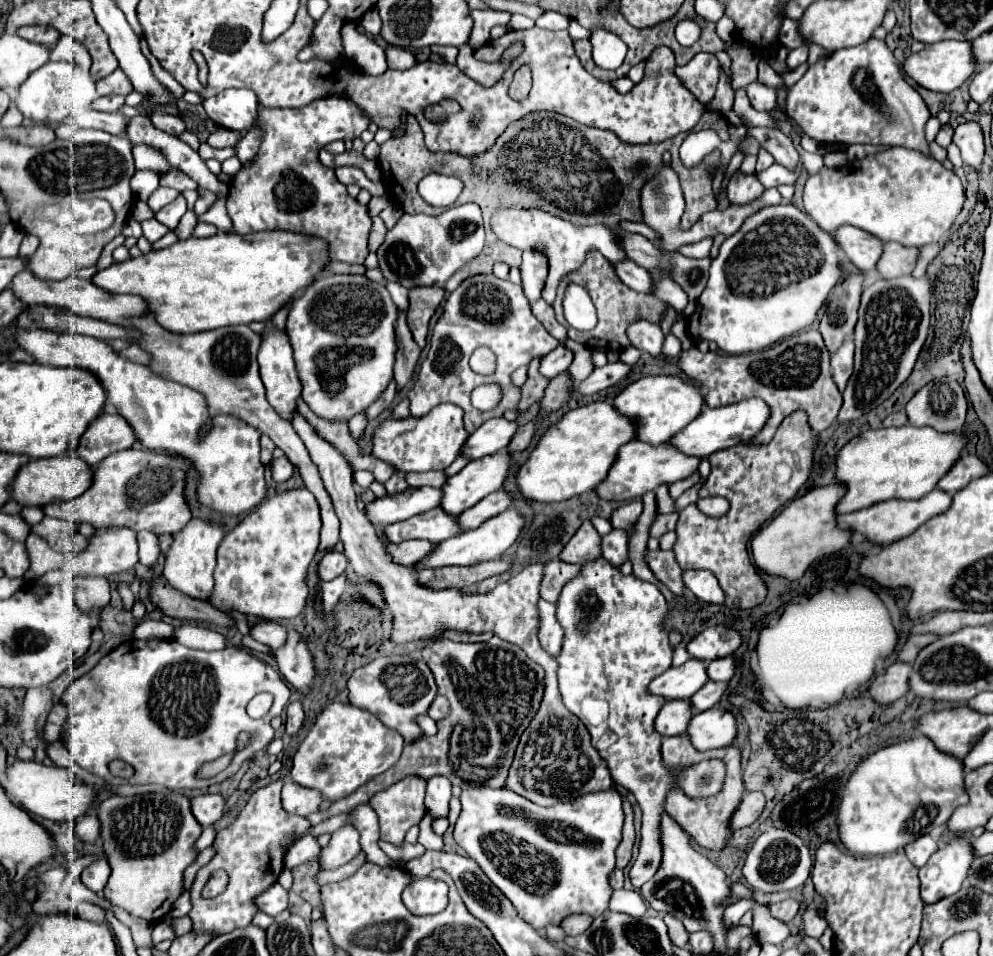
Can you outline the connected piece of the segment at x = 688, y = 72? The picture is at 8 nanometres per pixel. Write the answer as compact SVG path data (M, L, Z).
M700 52L686 66L676 68L676 74L678 78L682 78L684 86L688 86L692 94L696 94L696 98L702 104L708 104L716 92L718 68L720 68L720 62L716 60L714 54Z

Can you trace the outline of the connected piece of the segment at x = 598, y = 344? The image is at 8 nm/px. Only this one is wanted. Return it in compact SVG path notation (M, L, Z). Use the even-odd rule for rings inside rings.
M598 250L588 252L584 264L582 264L578 270L574 270L574 272L570 272L568 276L562 278L562 282L560 282L560 286L558 286L556 299L552 306L557 321L568 328L568 336L570 336L572 340L576 340L576 342L580 342L580 344L584 344L584 346L588 346L588 348L604 348L604 350L618 350L618 352L622 352L622 350L626 350L626 348L630 346L630 338L626 336L626 330L628 330L630 324L634 324L634 322L638 322L638 320L648 320L650 324L660 324L662 318L664 318L664 314L666 314L666 310L668 310L668 304L662 302L660 298L656 298L656 296L646 296L646 294L636 294L636 292L632 292L628 286L624 286L624 284L620 282L620 278L616 276L612 264L610 264ZM570 280L572 280L572 282L578 282L578 284L584 284L584 288L590 292L592 302L594 302L594 306L596 306L596 310L598 310L598 324L596 324L596 328L590 330L590 332L574 330L574 328L570 328L570 326L566 324L566 320L564 320L562 307L563 293L566 291L567 284Z

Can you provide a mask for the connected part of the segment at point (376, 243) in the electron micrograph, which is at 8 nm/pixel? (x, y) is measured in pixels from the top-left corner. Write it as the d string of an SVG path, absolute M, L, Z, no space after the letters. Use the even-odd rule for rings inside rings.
M376 216L372 222L374 222L374 228L372 228L370 244L368 244L368 246L370 246L370 250L372 250L372 252L376 252L376 250L380 248L380 242L384 242L388 228L386 228L386 224L382 222L382 218L380 218L380 216Z

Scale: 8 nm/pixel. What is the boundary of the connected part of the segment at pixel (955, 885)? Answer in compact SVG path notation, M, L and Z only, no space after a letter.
M960 834L938 848L920 868L922 900L932 904L940 898L956 894L956 890L960 890L962 882L968 878L968 868L972 866L974 858L976 854L972 840L966 834Z

